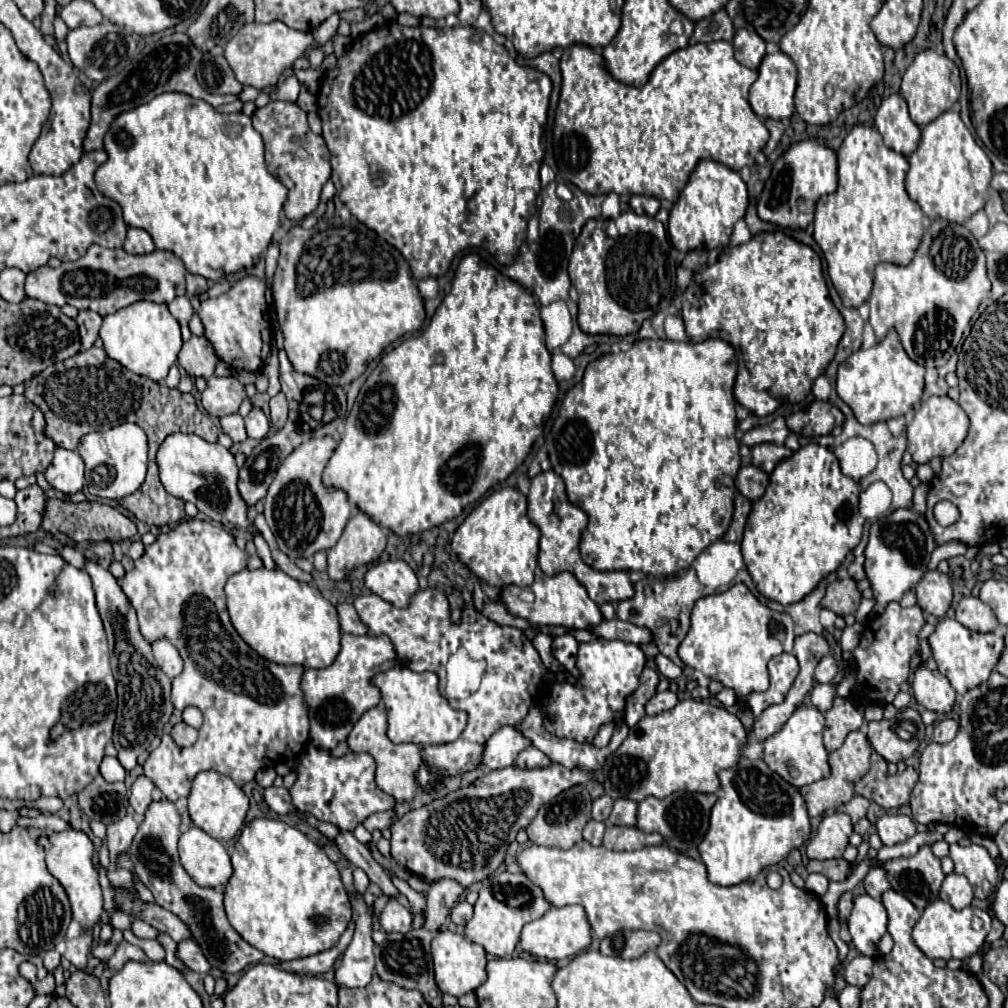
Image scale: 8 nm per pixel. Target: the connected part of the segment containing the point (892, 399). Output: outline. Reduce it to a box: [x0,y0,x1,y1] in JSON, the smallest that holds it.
[837,331,925,425]

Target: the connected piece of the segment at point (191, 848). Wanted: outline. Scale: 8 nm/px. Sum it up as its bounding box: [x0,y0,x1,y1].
[179,827,233,887]

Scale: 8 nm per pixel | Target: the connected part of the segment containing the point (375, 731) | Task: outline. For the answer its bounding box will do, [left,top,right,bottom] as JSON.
[347,701,423,801]

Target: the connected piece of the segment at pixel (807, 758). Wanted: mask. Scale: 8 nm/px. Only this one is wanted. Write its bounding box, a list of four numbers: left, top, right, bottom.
[763,707,831,787]

